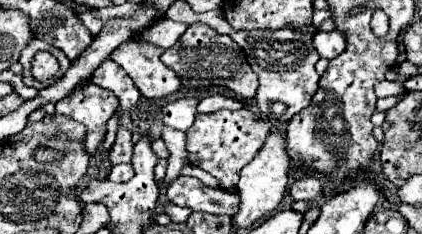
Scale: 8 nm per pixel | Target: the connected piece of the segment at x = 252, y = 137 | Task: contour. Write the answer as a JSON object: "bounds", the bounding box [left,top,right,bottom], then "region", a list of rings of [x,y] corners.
{"bounds":[186,108,270,186],"region":[[[248,108],[236,112],[218,110],[214,114],[196,114],[194,124],[186,130],[188,162],[212,174],[222,186],[236,186],[240,170],[258,154],[268,134],[270,122],[258,118]]]}

